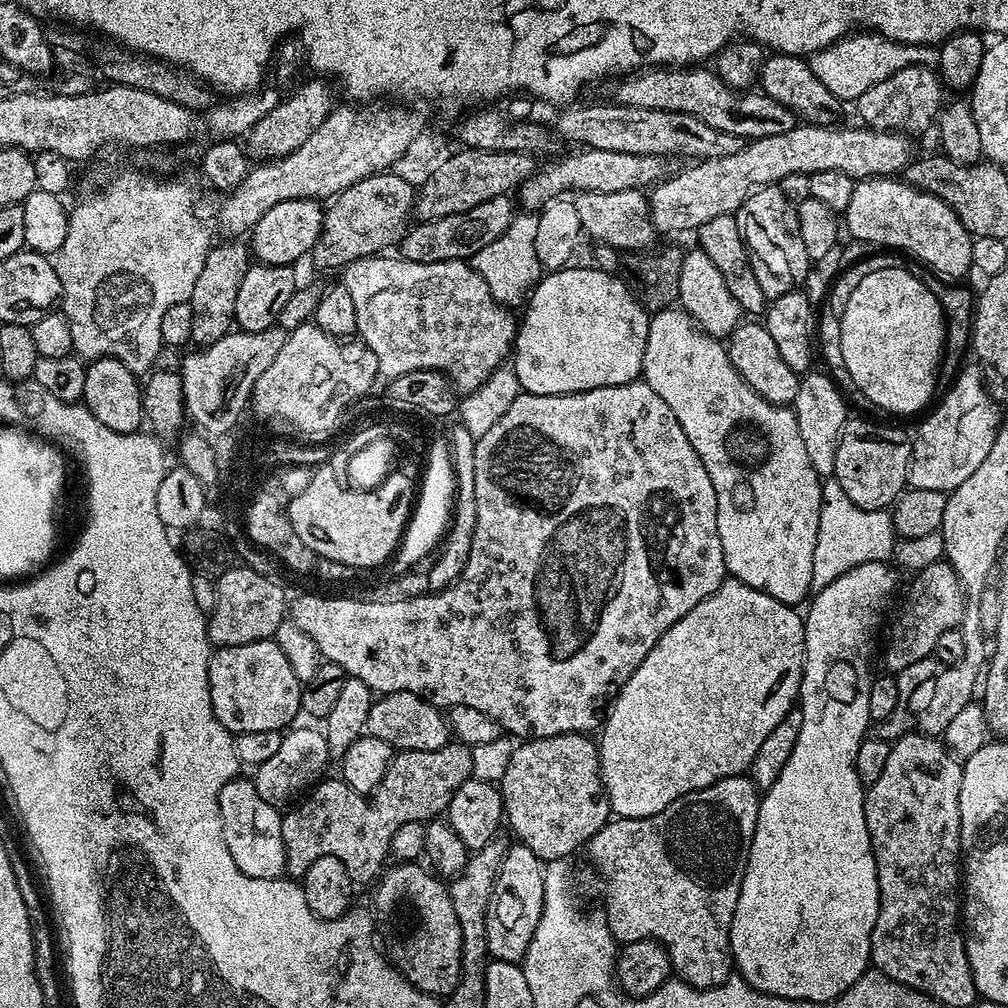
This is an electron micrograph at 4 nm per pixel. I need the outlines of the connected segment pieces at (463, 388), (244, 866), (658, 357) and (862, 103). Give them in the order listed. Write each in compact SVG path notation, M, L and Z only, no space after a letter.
M381 254L379 256L367 256L361 260L350 262L342 269L342 276L344 276L342 286L346 290L346 294L350 294L350 299L354 302L354 314L358 314L356 330L359 339L367 348L374 350L374 358L378 358L381 377L391 378L393 376L401 376L402 374L410 374L410 370L434 370L435 372L444 373L451 380L457 393L467 394L478 390L478 386L482 386L482 382L486 382L486 378L490 378L490 374L494 374L494 370L501 367L507 361L504 359L507 356L509 359L510 353L513 351L518 327L517 317L512 317L508 313L511 311L505 305L499 304L494 298L494 294L490 294L490 286L486 286L486 282L482 282L482 278L476 272L476 269L472 267L471 263L463 260L451 260L450 262L423 264L422 262L402 260L392 254Z
M237 778L222 786L222 794L218 798L218 806L222 814L222 830L226 850L230 850L230 858L234 858L234 866L242 870L250 878L266 878L279 880L285 875L286 850L282 842L282 812L277 805L266 802L255 789L252 778Z
M679 306L664 308L649 319L642 379L650 386L650 390L654 390L654 394L658 394L658 398L662 398L662 402L666 402L666 406L670 406L674 418L678 418L678 426L682 426L682 430L686 430L686 438L690 438L690 446L694 446L694 450L698 450L698 458L702 458L702 466L706 466L706 474L710 474L710 482L714 482L716 501L718 502L718 538L722 538L724 567L727 575L733 580L746 582L746 586L754 586L754 590L762 590L766 594L770 594L770 598L778 598L778 602L783 604L800 606L802 603L801 605L803 605L813 591L814 546L818 542L818 518L822 510L822 493L820 493L822 478L814 470L814 466L810 466L810 458L806 455L802 434L798 434L795 412L791 407L783 404L766 402L766 398L762 398L762 394L753 390L744 381L742 374L738 374L738 370L730 362L727 347L717 337L702 331L696 325L695 320Z
M913 66L890 74L890 78L882 78L882 82L874 82L866 94L854 101L854 108L867 127L883 132L913 134L912 132L924 132L928 127L931 129L937 123L946 100L944 92L946 93L945 85L933 69Z

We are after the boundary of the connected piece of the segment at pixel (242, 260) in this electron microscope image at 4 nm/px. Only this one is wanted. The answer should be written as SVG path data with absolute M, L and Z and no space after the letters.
M244 242L224 243L228 244L217 243L208 249L206 266L202 266L202 271L198 273L198 282L194 282L194 294L190 303L194 314L192 344L196 346L207 346L218 342L234 328L236 319L234 301L238 299L238 286L250 263L250 248Z

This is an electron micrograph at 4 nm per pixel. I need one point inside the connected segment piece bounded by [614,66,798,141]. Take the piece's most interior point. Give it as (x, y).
(750, 114)

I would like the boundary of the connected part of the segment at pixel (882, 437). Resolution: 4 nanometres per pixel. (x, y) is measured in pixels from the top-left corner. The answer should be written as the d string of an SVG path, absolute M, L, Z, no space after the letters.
M852 418L844 425L840 435L834 479L840 483L842 490L846 490L854 506L883 513L891 509L901 492L905 491L911 457L912 440L909 433L907 436L902 429L891 428L888 424Z

